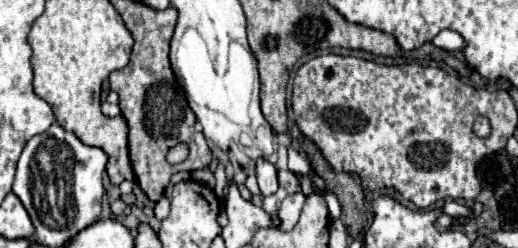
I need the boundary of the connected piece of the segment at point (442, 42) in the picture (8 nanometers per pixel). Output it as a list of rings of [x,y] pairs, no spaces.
[[[442,30],[438,36],[434,36],[432,44],[438,48],[444,48],[444,50],[462,50],[464,48],[462,36],[452,30]]]

